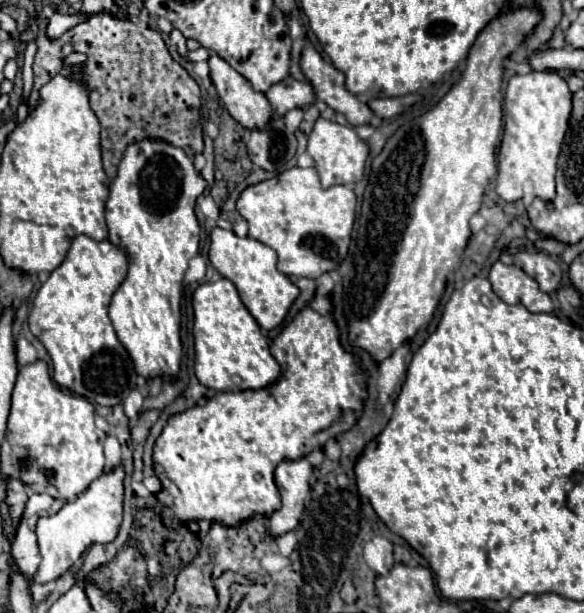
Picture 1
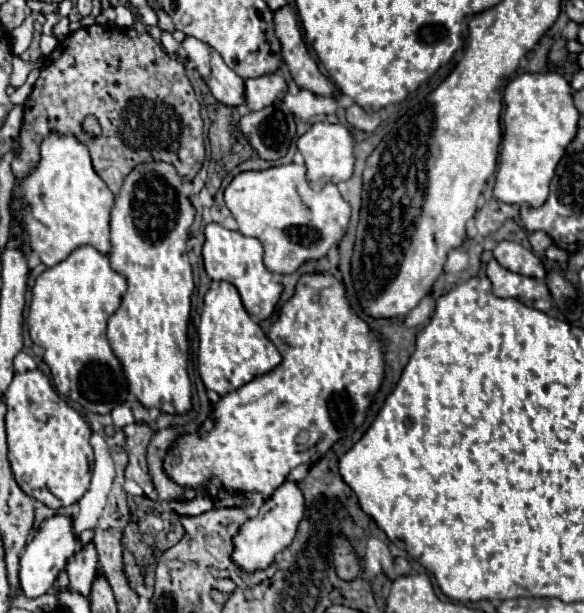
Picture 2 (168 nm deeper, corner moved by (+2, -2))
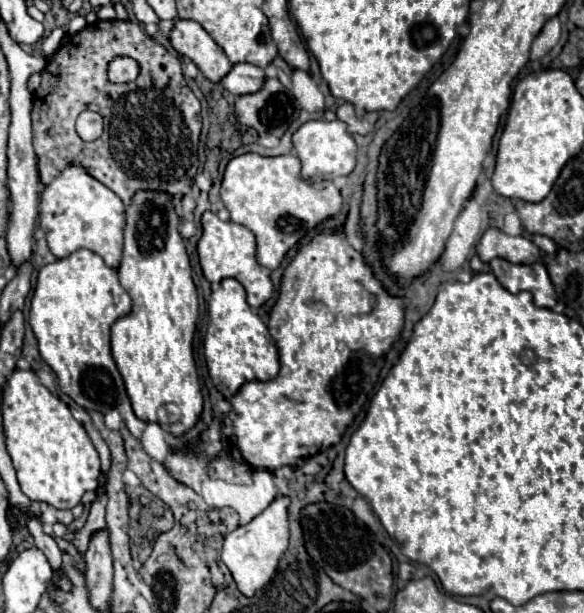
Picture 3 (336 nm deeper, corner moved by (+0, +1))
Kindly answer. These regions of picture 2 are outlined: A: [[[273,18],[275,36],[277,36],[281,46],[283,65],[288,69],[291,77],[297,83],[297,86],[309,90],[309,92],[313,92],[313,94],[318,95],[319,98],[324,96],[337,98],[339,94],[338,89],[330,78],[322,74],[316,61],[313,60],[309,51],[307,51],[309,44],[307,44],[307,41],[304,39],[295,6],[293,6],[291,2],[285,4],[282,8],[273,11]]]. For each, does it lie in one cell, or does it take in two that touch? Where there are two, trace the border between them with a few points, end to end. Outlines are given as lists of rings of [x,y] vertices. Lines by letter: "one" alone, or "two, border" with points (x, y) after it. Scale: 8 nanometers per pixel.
A: one

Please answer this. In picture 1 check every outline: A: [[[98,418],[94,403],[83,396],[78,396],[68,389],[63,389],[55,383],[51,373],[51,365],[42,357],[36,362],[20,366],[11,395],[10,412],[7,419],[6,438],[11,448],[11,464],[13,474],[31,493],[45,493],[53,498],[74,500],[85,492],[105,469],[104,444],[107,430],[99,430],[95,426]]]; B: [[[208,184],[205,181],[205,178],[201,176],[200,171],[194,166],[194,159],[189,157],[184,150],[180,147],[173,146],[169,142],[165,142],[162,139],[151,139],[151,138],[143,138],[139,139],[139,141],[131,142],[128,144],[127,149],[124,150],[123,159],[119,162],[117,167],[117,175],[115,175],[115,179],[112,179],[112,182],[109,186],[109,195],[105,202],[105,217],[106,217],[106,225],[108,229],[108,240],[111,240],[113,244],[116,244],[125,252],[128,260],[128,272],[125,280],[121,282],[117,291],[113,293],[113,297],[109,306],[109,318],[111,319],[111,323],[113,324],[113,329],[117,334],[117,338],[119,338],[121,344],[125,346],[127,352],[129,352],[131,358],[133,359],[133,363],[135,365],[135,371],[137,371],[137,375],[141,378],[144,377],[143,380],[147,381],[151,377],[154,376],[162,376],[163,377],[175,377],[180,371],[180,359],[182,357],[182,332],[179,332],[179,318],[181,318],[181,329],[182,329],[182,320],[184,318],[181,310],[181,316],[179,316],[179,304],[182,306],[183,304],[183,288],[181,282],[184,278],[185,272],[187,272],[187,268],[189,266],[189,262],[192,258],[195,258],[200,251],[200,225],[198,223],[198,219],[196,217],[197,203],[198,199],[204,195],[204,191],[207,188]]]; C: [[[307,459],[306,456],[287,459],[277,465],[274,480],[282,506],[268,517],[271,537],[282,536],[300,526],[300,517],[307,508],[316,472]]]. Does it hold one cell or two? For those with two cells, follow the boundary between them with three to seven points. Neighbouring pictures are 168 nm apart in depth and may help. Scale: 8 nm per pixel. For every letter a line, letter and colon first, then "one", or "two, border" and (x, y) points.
A: one
B: one
C: one

